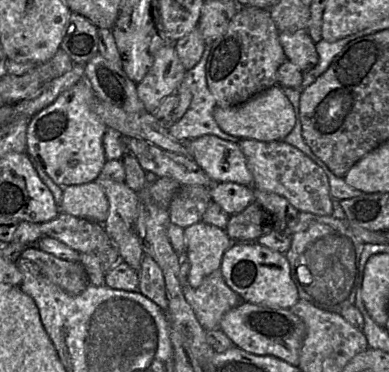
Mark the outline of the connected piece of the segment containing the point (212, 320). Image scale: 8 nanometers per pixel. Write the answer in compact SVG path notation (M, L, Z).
M182 259L178 277L183 294L195 312L202 327L205 330L218 329L224 314L240 304L245 303L245 301L243 301L243 299L226 284L221 269L218 269L205 277L198 287L192 287L189 282L190 268L189 261Z

